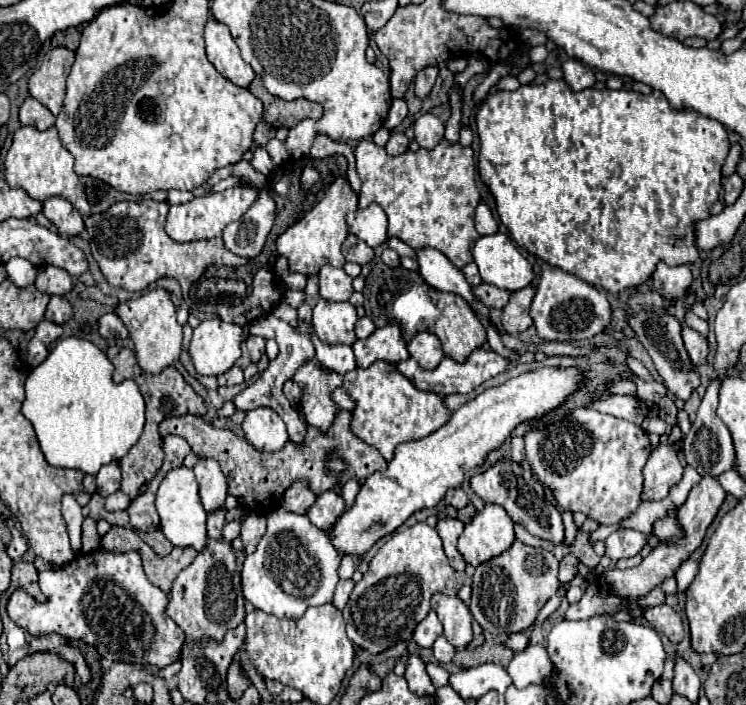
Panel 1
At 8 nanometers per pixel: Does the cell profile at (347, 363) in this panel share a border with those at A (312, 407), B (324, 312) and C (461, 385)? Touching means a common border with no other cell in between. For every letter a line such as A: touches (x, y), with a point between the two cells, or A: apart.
A: touches (335, 372)
B: touches (328, 343)
C: apart

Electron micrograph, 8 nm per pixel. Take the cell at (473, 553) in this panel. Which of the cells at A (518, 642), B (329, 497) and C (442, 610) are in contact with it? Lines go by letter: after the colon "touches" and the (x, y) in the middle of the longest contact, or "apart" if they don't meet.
A: apart
B: apart
C: apart

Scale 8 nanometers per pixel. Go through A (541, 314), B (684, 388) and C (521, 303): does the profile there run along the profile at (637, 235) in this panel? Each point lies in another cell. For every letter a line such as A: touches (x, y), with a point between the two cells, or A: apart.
A: touches (574, 275)
B: touches (641, 285)
C: apart

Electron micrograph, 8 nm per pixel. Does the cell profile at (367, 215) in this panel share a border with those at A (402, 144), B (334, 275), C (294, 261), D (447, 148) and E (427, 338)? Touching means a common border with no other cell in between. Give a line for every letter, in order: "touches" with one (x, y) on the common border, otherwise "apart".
A: apart
B: apart
C: touches (346, 220)
D: touches (384, 213)
E: apart

